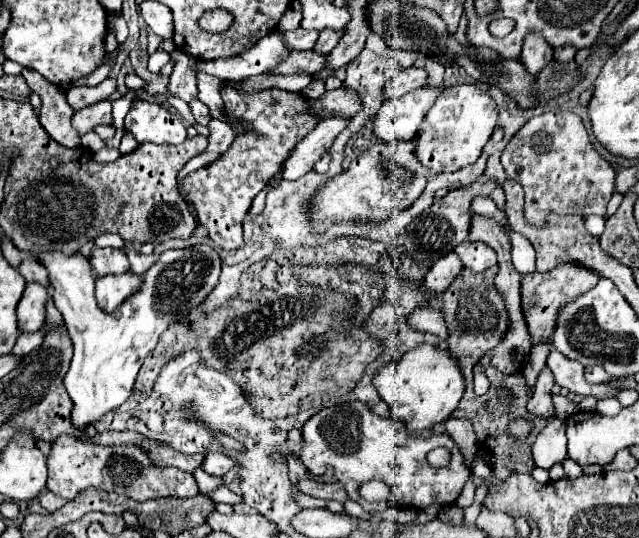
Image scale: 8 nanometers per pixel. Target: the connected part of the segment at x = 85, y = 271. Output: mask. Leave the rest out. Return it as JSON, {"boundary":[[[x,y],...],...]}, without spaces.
{"boundary":[[[210,245],[164,251],[160,261],[146,271],[142,289],[124,301],[116,313],[104,313],[94,299],[92,267],[86,257],[52,251],[36,259],[50,273],[50,285],[54,289],[52,299],[74,343],[74,357],[63,384],[74,403],[73,424],[82,431],[104,413],[118,409],[130,397],[136,375],[158,337],[172,323],[184,321],[216,287],[220,277],[220,255]]]}

